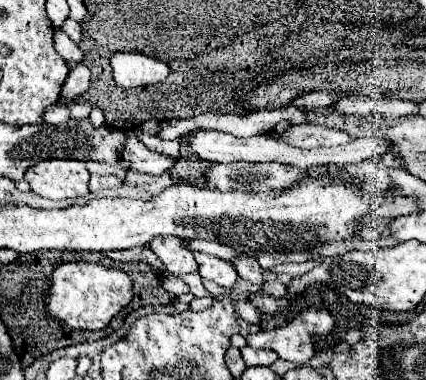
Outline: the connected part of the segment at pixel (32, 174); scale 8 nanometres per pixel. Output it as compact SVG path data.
M45 161L25 171L31 189L47 199L73 199L89 191L89 171L83 161Z

